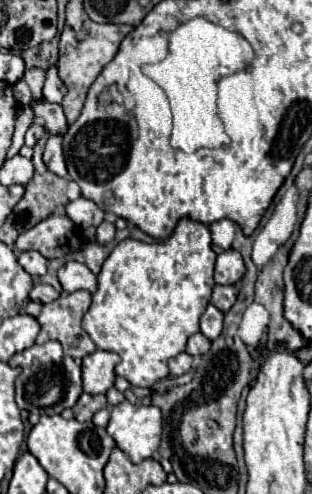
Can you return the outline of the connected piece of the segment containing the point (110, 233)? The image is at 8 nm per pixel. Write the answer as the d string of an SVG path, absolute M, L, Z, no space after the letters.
M102 221L98 225L98 229L96 229L96 241L100 245L106 245L106 243L110 243L114 239L114 233L116 233L116 227L110 221Z

